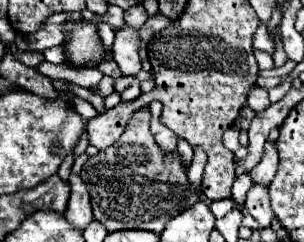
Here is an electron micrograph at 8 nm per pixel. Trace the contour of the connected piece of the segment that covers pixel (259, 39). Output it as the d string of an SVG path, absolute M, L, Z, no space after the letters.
M260 22L258 30L256 30L256 34L254 34L254 48L264 50L264 52L272 54L272 40L268 40L268 38L270 38L270 36L268 36L266 24L262 24L262 22Z

